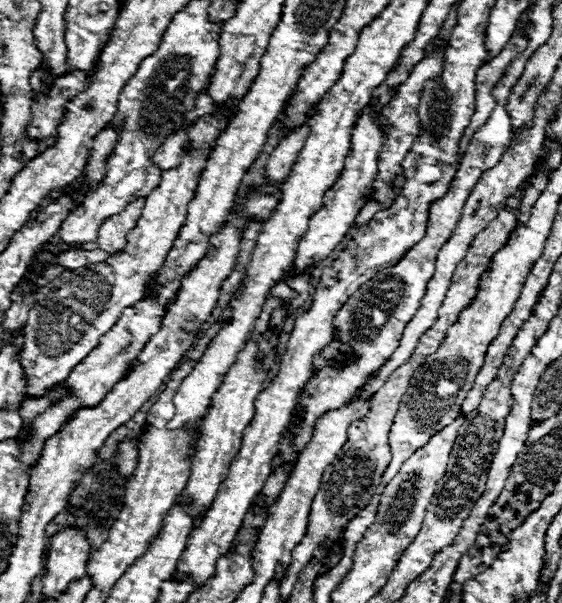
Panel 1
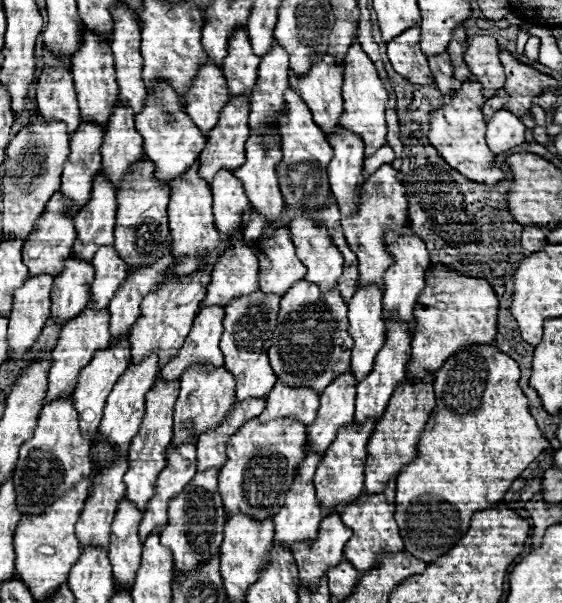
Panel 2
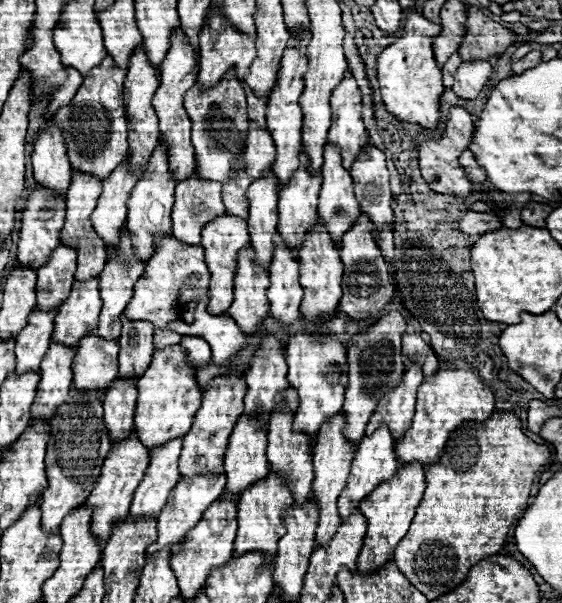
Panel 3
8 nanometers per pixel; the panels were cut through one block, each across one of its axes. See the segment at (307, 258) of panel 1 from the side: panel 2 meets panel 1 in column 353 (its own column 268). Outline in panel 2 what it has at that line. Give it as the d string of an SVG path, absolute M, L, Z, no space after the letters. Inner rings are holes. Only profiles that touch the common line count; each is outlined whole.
M252 132L246 142L246 162L234 172L234 176L244 184L244 190L252 208L260 216L264 216L268 224L276 222L284 210L284 200L278 188L278 176L276 176L278 162L280 162L280 136L276 132L266 132L266 134Z

